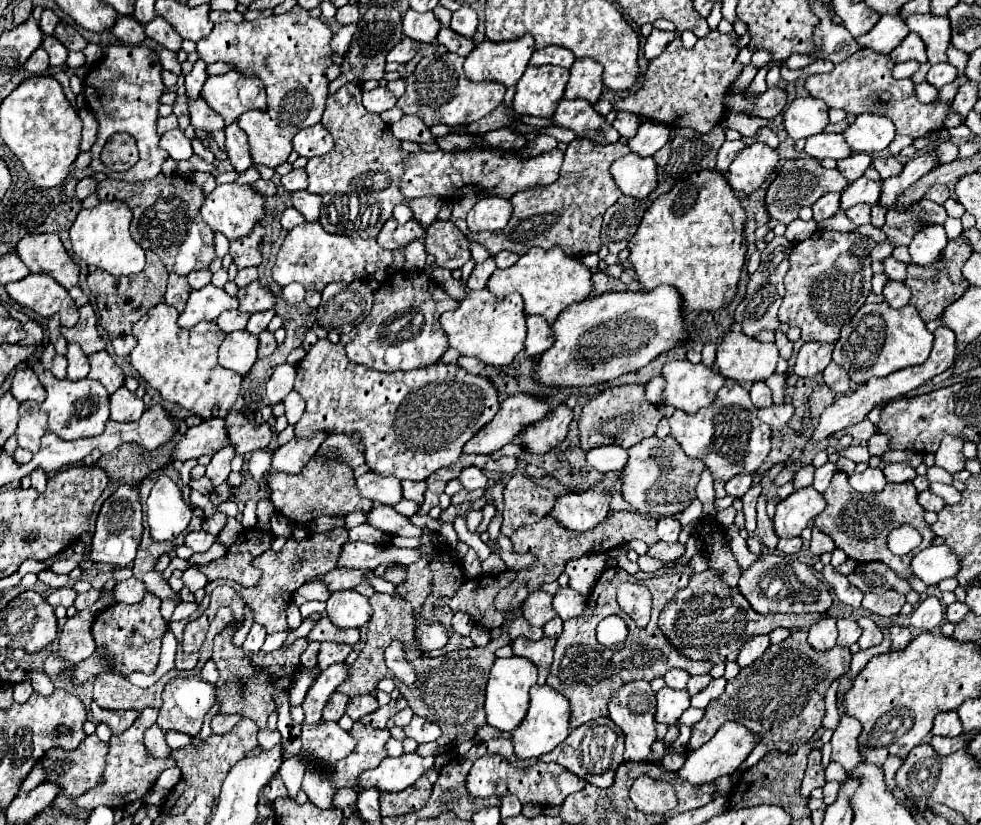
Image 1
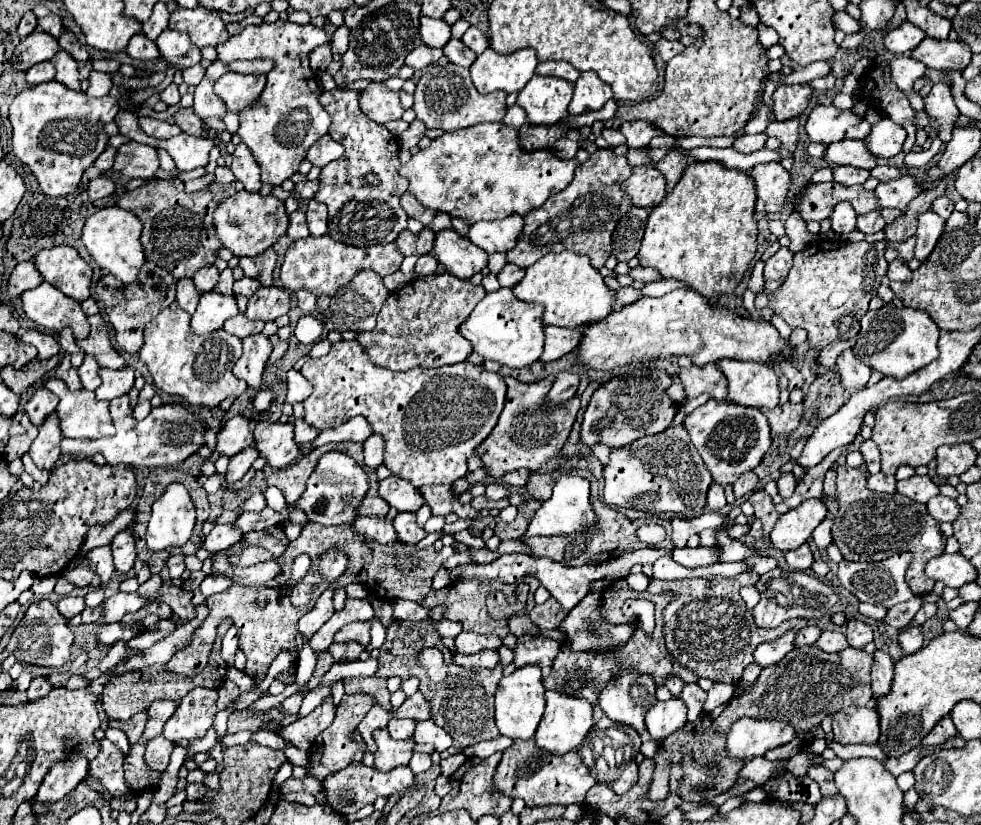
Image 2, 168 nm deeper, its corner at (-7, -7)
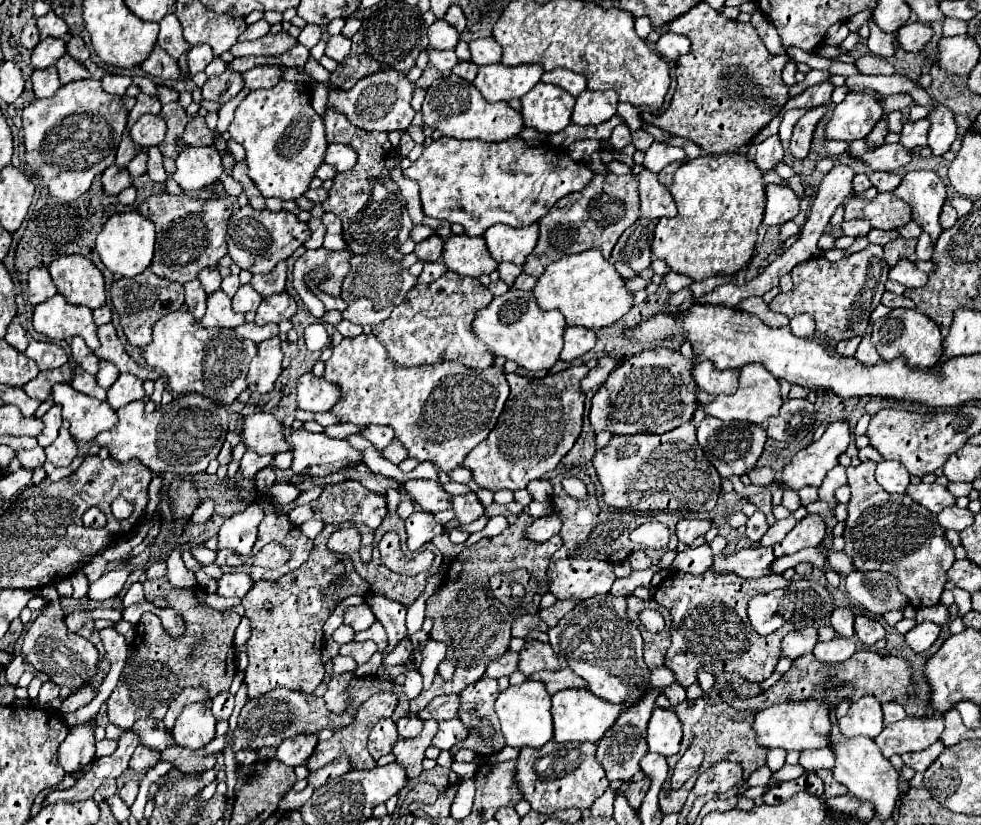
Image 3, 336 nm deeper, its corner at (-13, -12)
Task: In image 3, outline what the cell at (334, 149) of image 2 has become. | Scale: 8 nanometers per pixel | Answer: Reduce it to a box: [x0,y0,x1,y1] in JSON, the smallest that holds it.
[324,144,356,172]

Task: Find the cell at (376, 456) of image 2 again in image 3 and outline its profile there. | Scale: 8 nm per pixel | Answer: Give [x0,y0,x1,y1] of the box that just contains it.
[382,440,408,464]

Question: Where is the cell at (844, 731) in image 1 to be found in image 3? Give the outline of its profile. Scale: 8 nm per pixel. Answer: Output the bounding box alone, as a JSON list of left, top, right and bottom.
[838,696,884,738]

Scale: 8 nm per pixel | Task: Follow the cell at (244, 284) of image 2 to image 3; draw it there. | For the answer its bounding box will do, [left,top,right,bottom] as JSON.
[232,284,262,314]

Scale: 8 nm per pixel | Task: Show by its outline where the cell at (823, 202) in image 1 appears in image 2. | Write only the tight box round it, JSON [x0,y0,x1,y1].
[830,203,856,235]

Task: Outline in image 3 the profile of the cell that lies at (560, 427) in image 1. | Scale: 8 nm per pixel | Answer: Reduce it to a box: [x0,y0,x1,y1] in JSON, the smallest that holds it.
[462,366,588,490]

